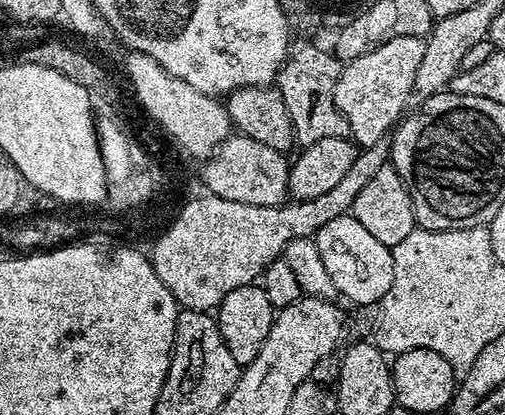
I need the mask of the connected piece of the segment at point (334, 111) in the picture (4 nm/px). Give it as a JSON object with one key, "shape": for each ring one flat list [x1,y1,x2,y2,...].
{"shape":[[299,41,290,48,288,57,277,76,277,86,285,101,285,109,289,109,289,117,293,121,295,138,300,144,316,143,325,137,350,136,349,121,337,107,335,86,344,64,330,50,327,51,315,41]]}

